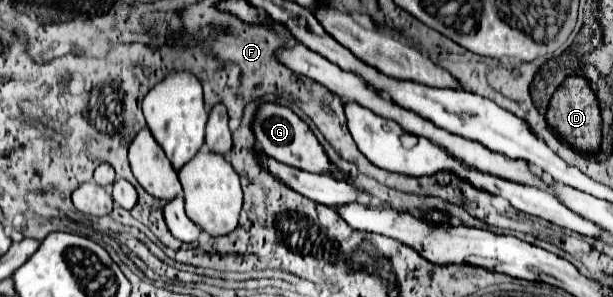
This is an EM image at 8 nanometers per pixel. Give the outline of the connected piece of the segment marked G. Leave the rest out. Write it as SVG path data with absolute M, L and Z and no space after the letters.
M263 103L257 111L257 117L253 121L253 131L255 137L265 151L265 155L279 159L281 163L287 163L291 167L297 167L301 171L309 173L329 173L335 179L343 179L343 173L339 173L327 159L323 147L315 139L315 135L309 131L309 127L287 107L273 105L273 103Z

